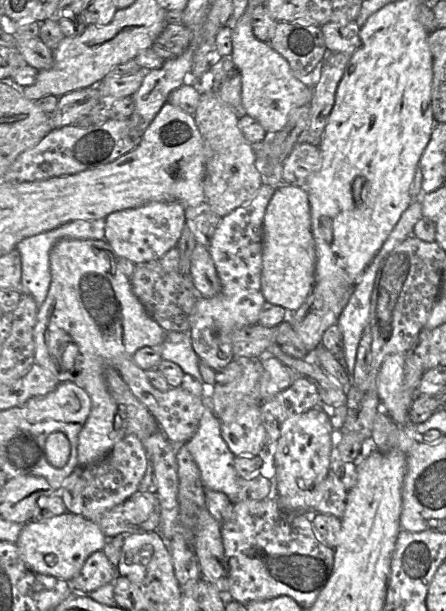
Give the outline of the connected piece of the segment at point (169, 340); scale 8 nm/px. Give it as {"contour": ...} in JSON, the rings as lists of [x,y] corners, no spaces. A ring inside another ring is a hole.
{"contour":[[[166,332],[158,350],[162,360],[175,363],[184,374],[201,380],[198,368],[199,358],[192,348],[188,333]]]}

